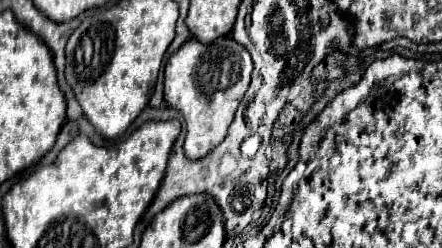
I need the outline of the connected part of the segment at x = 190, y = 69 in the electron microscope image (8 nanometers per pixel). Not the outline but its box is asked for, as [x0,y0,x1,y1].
[165,36,253,160]

